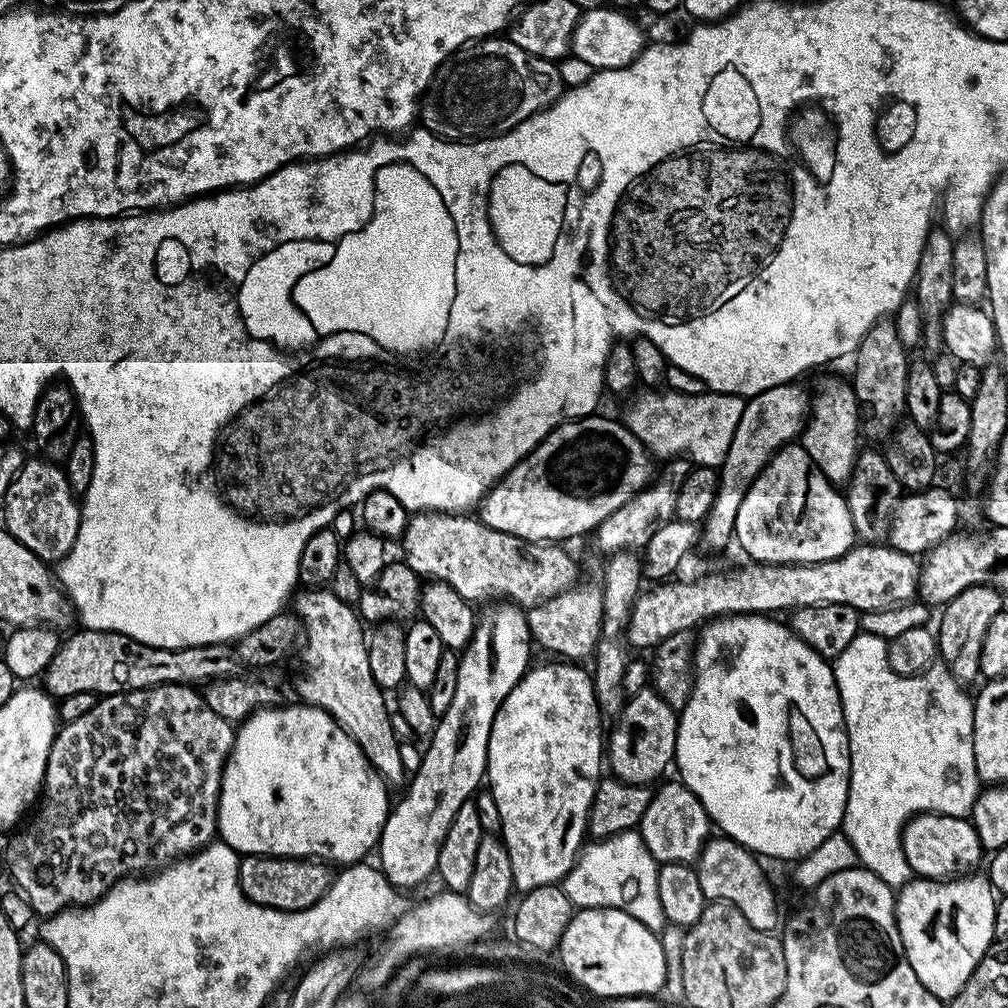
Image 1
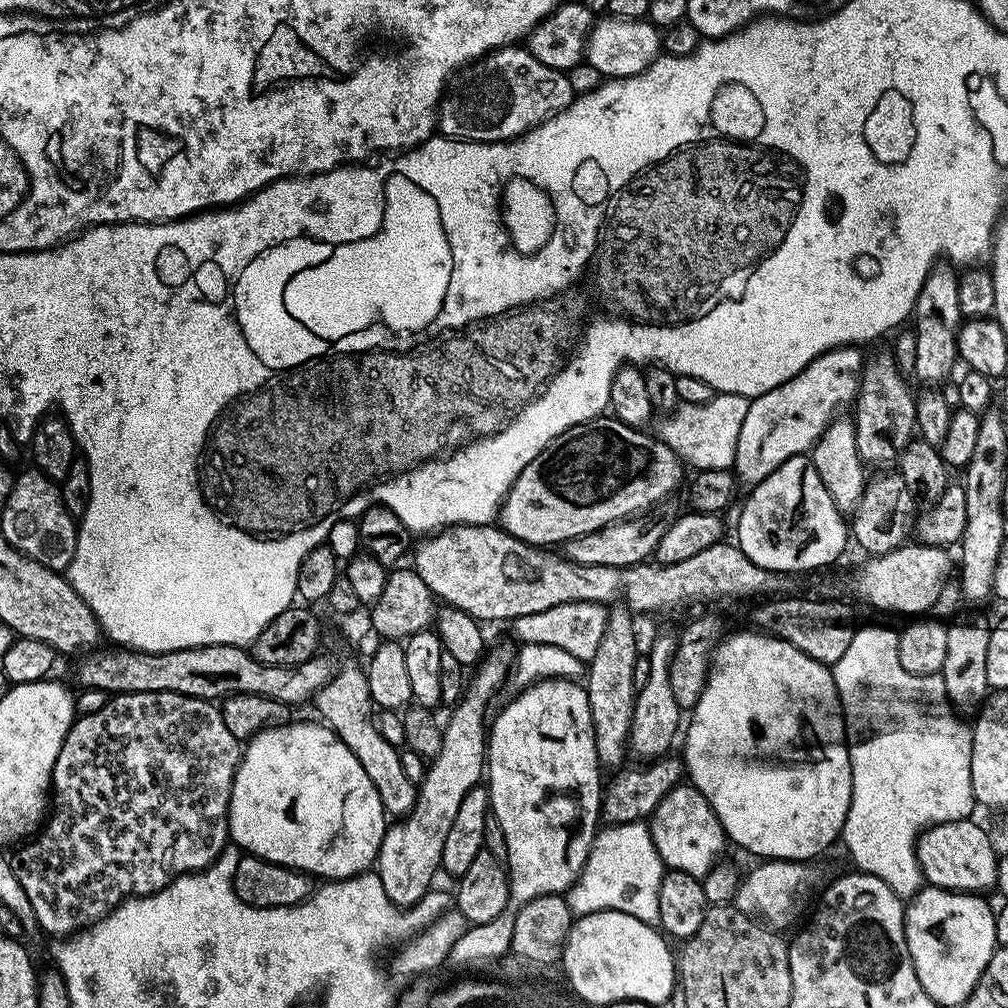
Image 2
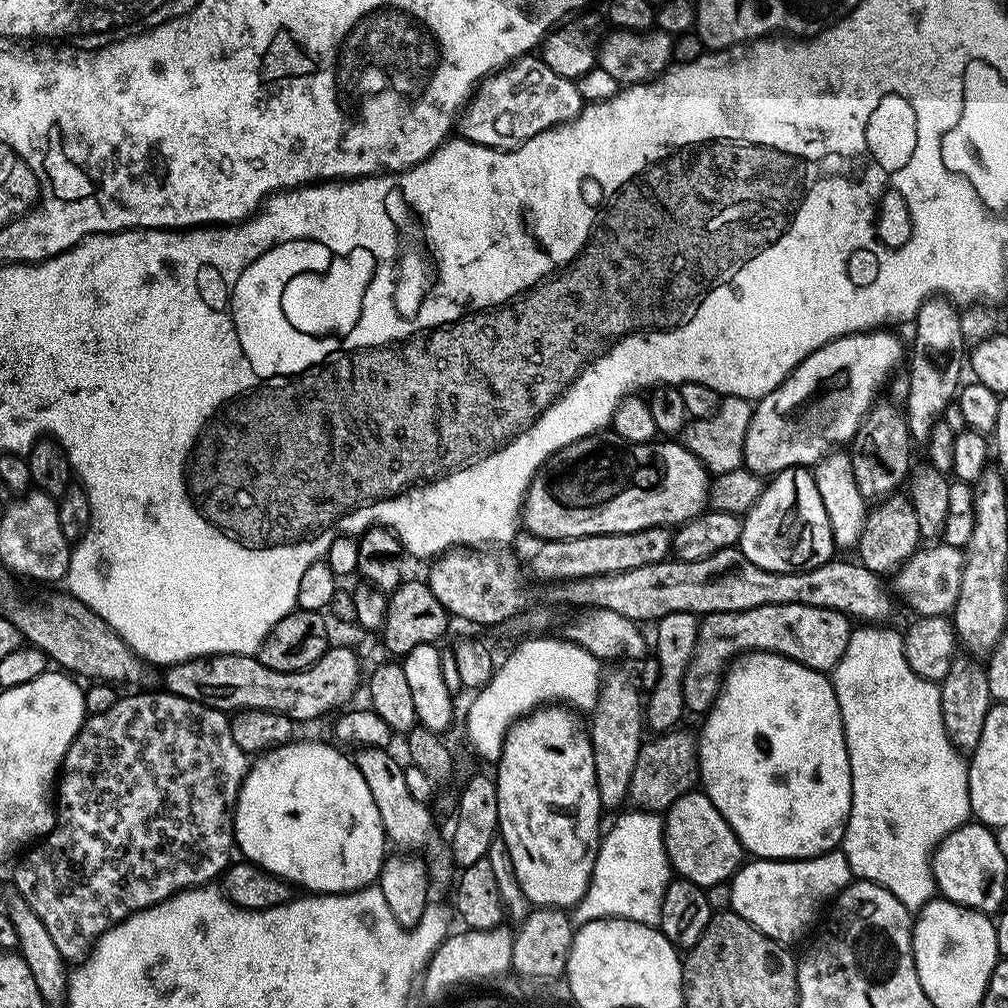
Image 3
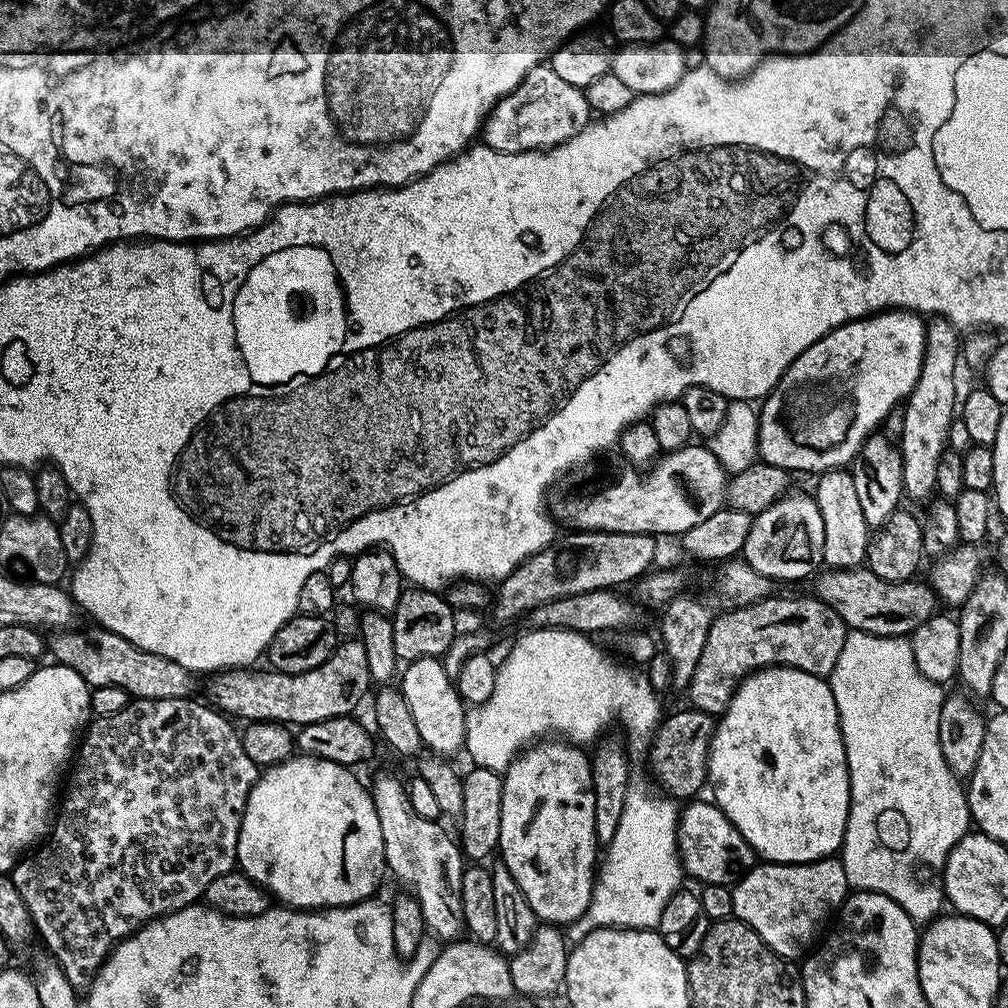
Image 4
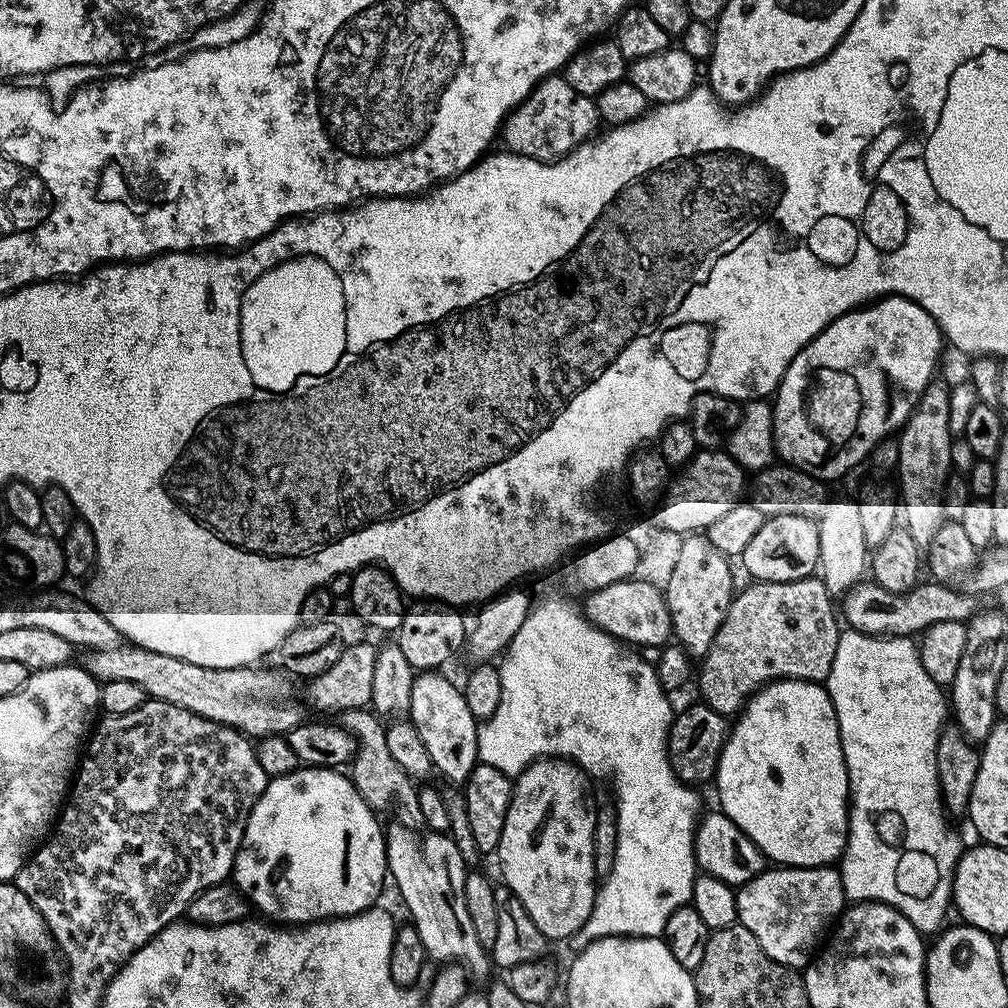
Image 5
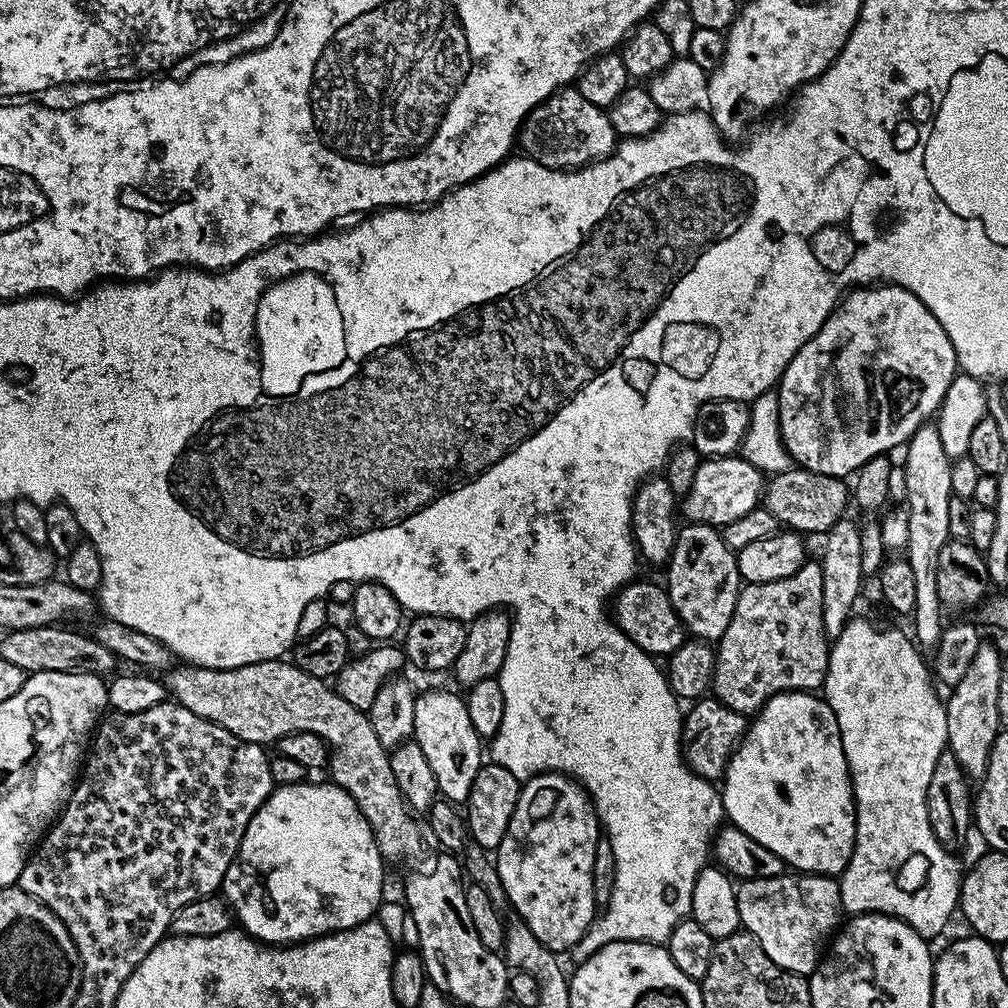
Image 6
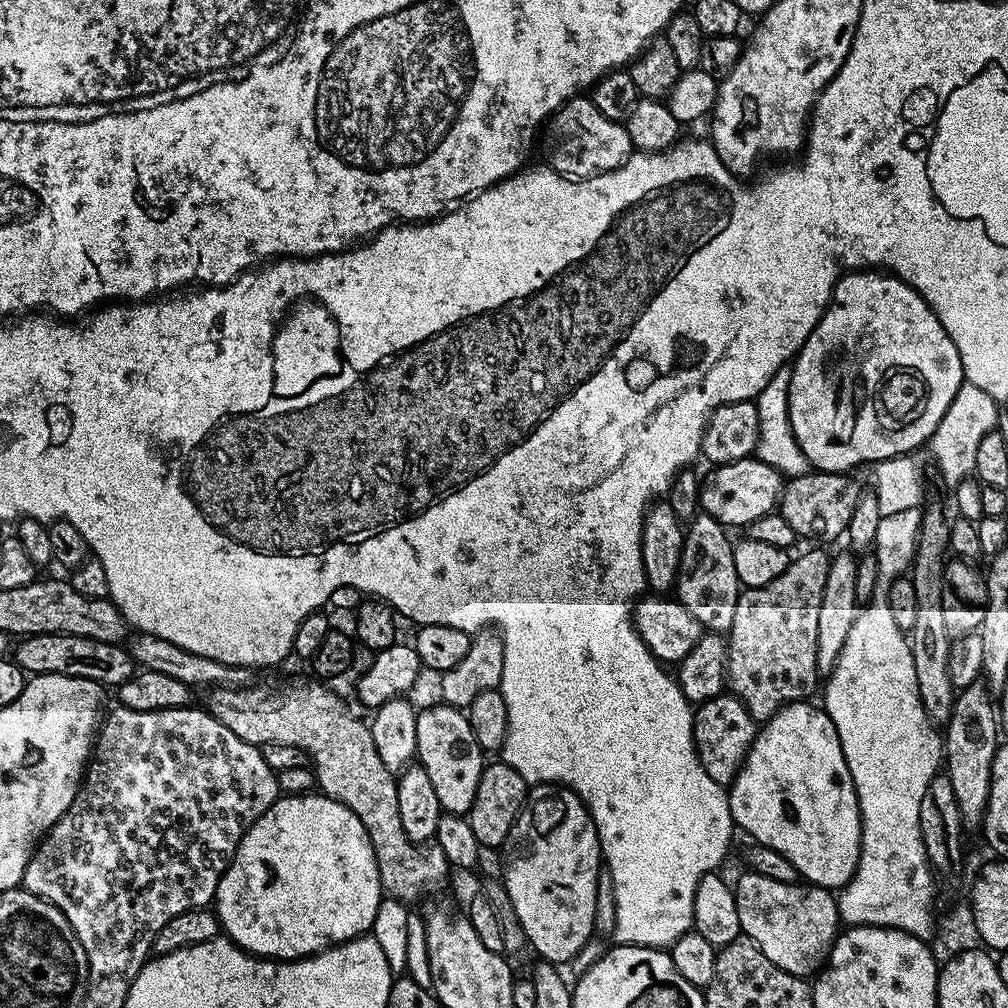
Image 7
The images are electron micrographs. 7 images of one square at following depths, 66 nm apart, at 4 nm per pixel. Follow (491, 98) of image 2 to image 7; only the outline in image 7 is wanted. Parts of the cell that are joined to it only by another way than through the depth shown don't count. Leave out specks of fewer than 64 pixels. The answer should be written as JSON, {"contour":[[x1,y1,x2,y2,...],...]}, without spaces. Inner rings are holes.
{"contour":[[587,95,575,96,573,100,567,100,555,114,549,116,542,128,542,140,544,136,544,156,547,167,559,176,566,176,578,180,585,180,587,176,597,176,603,172,614,170,628,161,634,149,630,142,630,134,627,127,619,120,606,118,598,106]]}

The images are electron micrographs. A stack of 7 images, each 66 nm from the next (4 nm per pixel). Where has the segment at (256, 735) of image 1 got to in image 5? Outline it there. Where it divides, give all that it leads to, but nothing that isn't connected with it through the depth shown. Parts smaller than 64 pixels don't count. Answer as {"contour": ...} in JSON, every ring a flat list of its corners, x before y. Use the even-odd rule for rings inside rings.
{"contour":[[301,766,296,768,290,774,273,776,269,779,264,793,254,802,254,806,248,815,246,830,242,842,238,846,238,854,234,858,234,866,230,877,231,883,236,885,238,891,244,893,245,900,253,909,256,908,261,917,275,922,280,926,303,926,305,924,315,924,318,920,326,920,338,916,353,916,359,912,365,912,366,909,373,907,380,896,380,887,388,876,388,851,384,845,386,839,385,829,380,828,377,813,373,812,371,806,358,794,358,790,352,784,351,775,335,768,317,768]]}

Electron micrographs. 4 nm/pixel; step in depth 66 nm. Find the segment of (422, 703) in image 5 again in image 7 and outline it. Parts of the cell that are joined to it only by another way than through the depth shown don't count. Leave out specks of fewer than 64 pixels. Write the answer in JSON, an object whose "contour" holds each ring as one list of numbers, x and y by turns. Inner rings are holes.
{"contour":[[435,702,429,708,420,708,418,722,418,763,425,768,430,782,437,791,441,809,447,813,465,815,473,805,480,775,486,763,485,753,470,730,467,715,459,708,451,708,443,702]]}

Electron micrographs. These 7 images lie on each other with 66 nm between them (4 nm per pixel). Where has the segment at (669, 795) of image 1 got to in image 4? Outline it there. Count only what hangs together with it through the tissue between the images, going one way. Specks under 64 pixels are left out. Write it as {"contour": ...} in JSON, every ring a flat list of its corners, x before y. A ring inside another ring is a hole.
{"contour":[[696,798,679,809,680,821,676,827,676,851,680,854,683,871,705,884,727,884,740,879,754,866,754,853,750,842,726,818,726,814,714,802]]}

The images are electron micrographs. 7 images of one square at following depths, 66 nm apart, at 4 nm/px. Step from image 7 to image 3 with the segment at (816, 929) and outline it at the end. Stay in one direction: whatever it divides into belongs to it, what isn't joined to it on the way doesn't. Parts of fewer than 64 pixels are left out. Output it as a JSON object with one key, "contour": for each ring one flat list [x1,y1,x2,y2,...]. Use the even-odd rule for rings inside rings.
{"contour":[[833,850,825,852,823,856,811,856,809,860,761,860,749,859,741,864,739,870,732,875,728,890,731,911,736,912,750,926,762,930,772,940,779,944,792,946,795,940,800,940,812,928,812,923,820,916,820,911,827,909,840,895,840,891,847,884,852,883,854,877,850,870,850,862,843,851]]}

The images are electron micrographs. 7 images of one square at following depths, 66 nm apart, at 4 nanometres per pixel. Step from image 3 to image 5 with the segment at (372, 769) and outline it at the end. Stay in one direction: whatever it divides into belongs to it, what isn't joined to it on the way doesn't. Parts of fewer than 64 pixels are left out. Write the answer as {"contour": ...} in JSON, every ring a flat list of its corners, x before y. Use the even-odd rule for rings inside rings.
{"contour":[[404,822,387,825,384,845,388,851,388,876,396,883,408,912,412,915,411,927,418,930,418,938,422,938,424,955,429,961,437,960,437,965,456,964,464,968,465,973,474,981,484,980,488,971,493,971,494,965,489,949,478,942,478,934,474,934,474,925,470,919,470,910,466,910,466,890,464,877,466,867,458,848,452,838,443,832,429,831,426,836,418,833]]}

